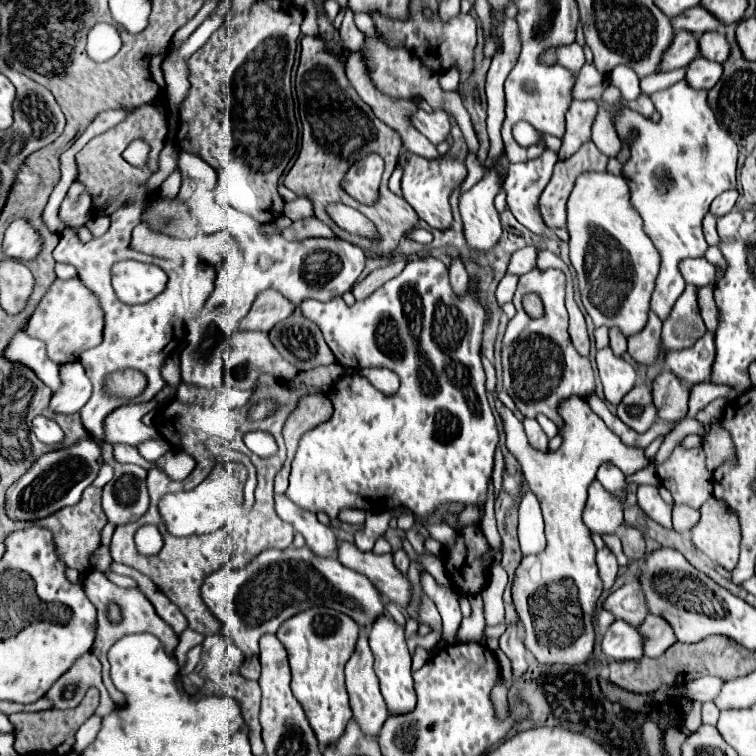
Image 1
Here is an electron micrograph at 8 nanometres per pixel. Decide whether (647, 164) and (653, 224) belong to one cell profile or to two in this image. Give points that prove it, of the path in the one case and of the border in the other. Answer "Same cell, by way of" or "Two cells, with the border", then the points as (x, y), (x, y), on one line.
Same cell, by way of (646, 194)

